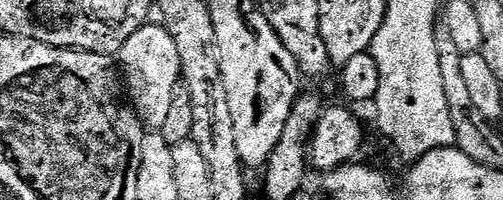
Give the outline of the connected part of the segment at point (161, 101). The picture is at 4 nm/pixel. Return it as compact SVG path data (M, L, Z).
M162 24L141 27L133 32L133 36L129 36L129 40L125 40L125 44L119 49L117 62L121 67L121 78L126 89L127 86L131 89L130 101L135 113L139 115L140 123L152 131L162 131L162 126L171 114L175 85L181 82L180 60L169 31Z

